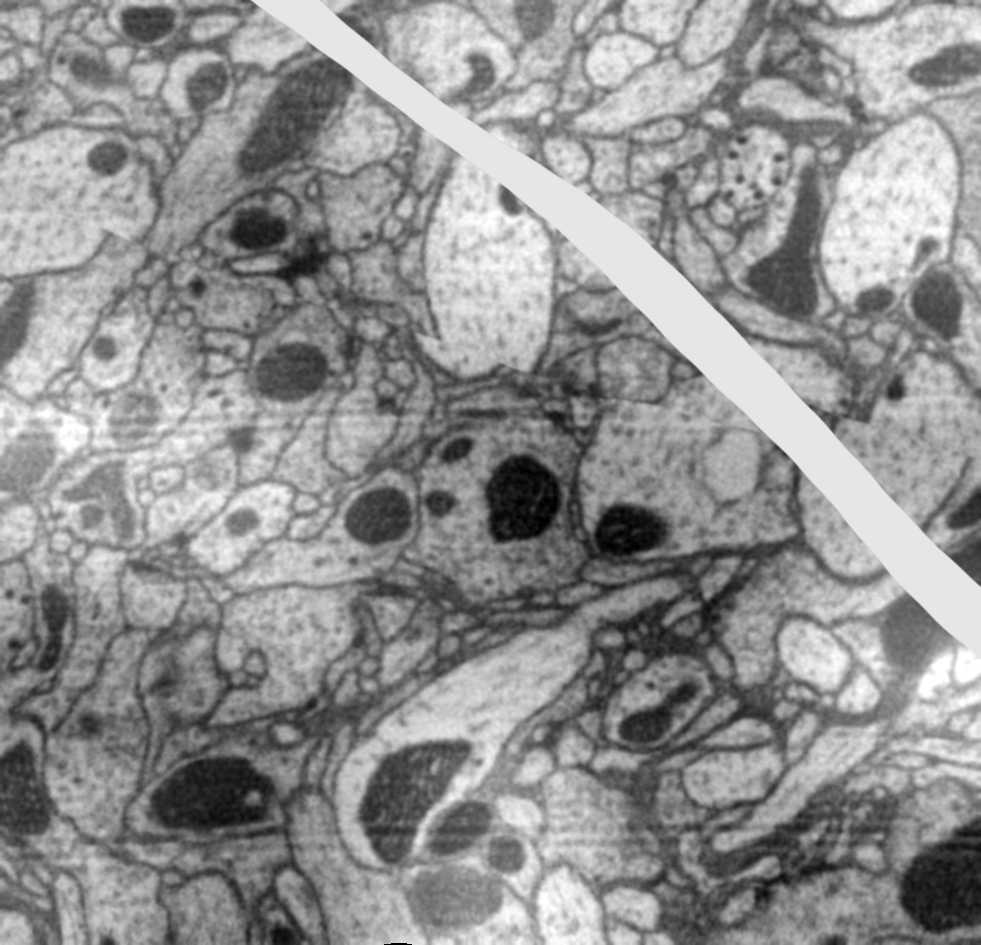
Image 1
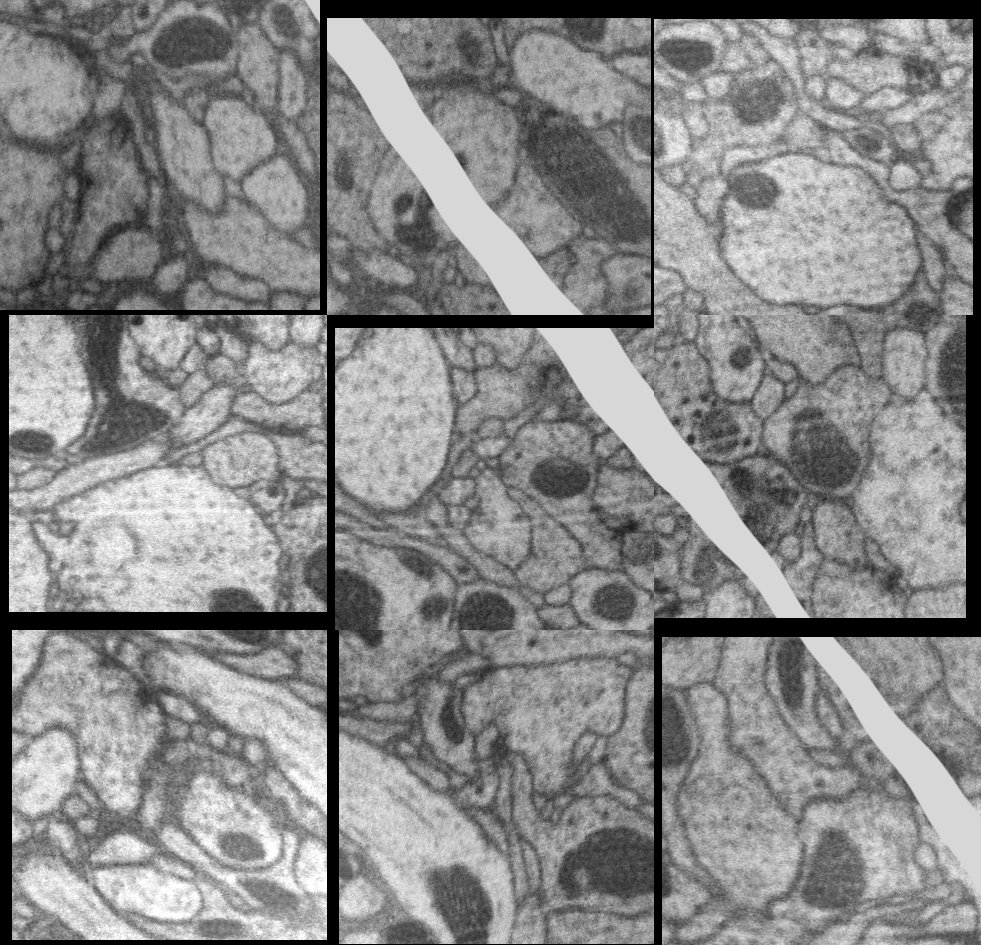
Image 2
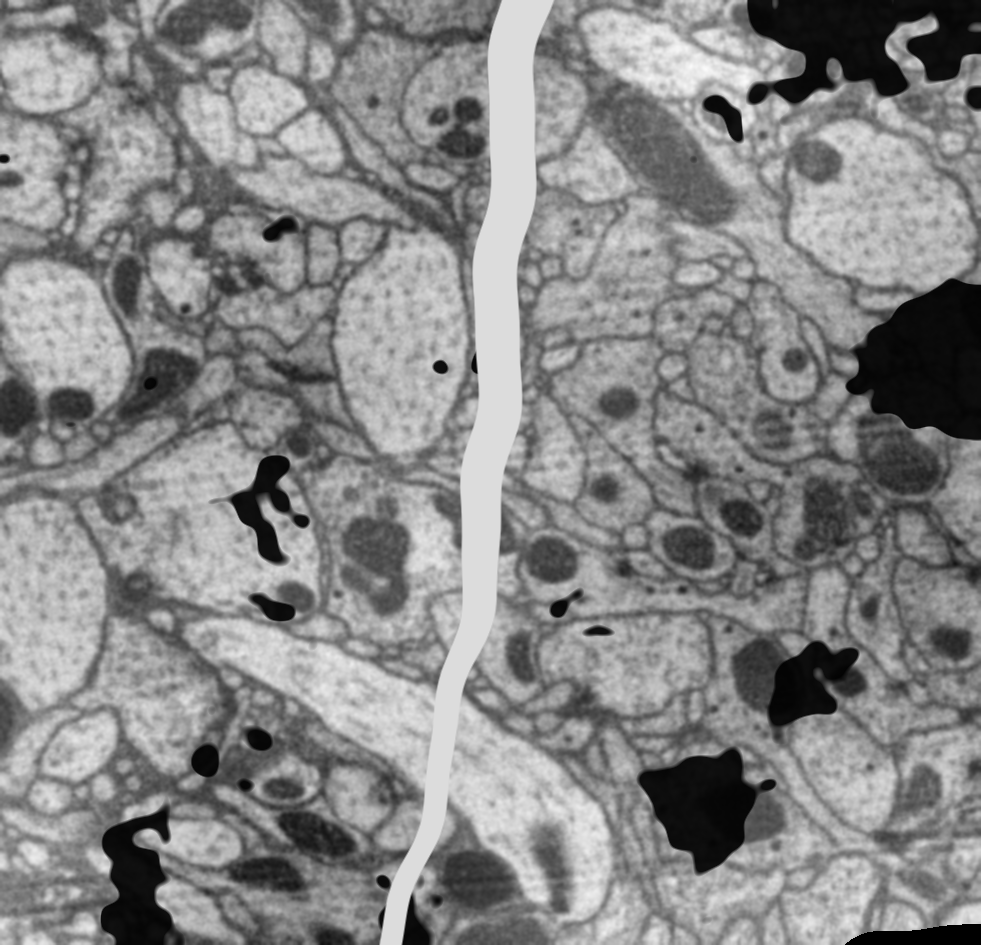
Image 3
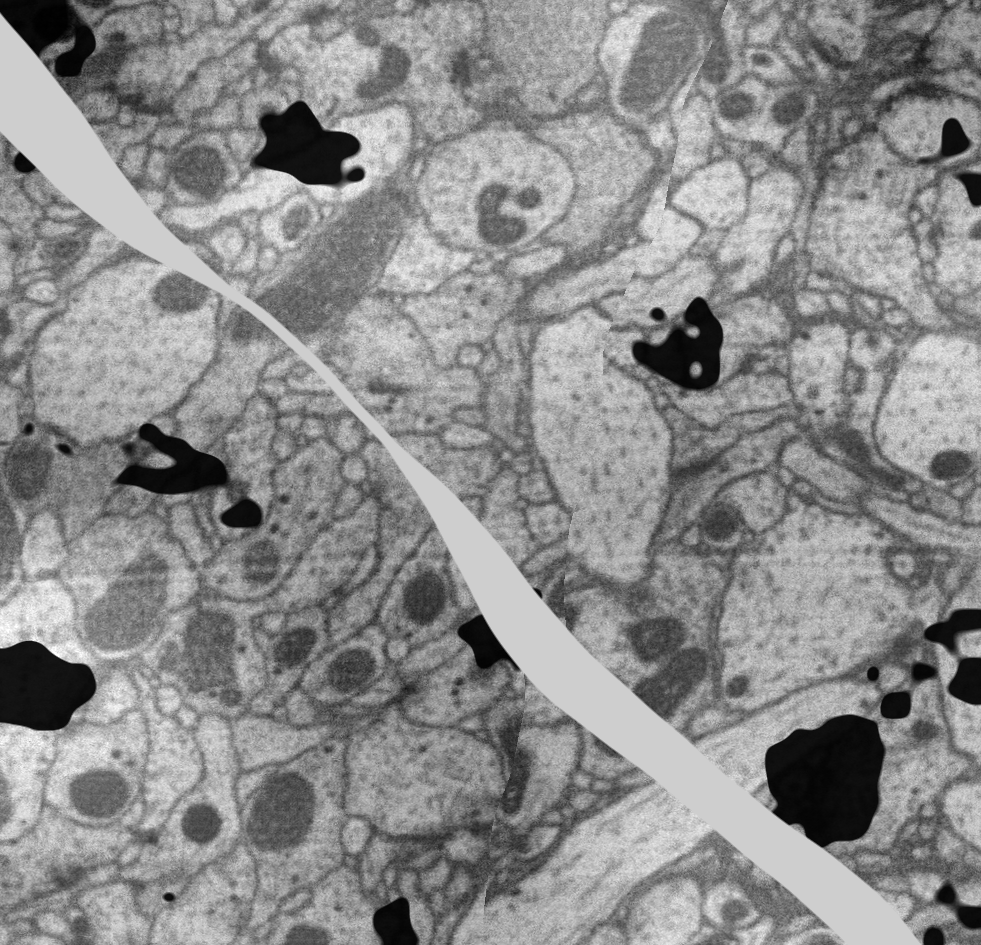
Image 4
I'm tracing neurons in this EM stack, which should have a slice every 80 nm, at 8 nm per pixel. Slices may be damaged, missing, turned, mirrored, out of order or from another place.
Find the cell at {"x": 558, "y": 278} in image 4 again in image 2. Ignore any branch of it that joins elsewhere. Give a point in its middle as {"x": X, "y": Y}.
{"x": 241, "y": 236}

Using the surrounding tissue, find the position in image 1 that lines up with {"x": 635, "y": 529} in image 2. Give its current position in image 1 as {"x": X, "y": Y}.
{"x": 217, "y": 449}

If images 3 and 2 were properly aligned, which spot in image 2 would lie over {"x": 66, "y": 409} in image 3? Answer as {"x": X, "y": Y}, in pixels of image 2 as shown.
{"x": 25, "y": 449}

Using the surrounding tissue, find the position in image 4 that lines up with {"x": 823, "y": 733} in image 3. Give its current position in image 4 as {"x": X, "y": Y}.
{"x": 226, "y": 873}

